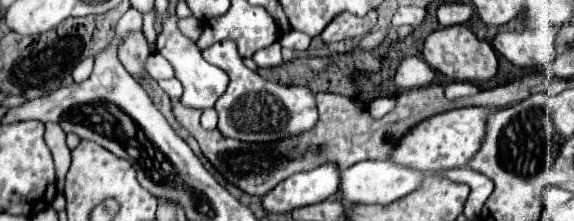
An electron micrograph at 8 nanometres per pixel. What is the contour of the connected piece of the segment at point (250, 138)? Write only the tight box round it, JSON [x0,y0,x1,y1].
[202,41,318,143]

